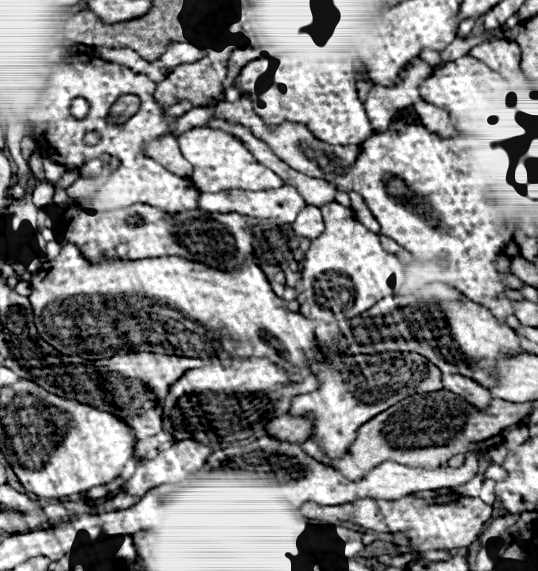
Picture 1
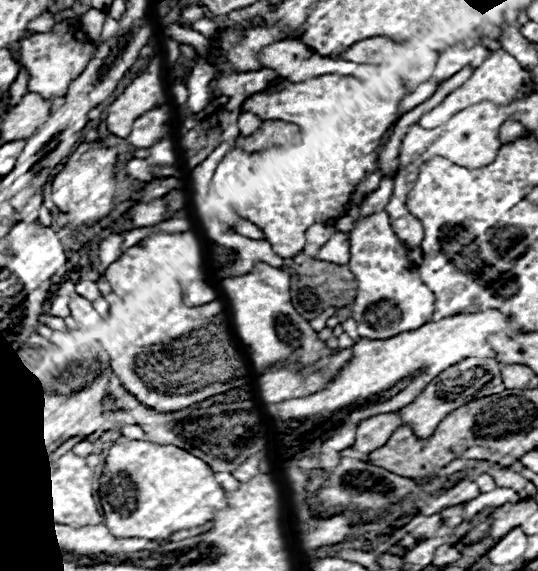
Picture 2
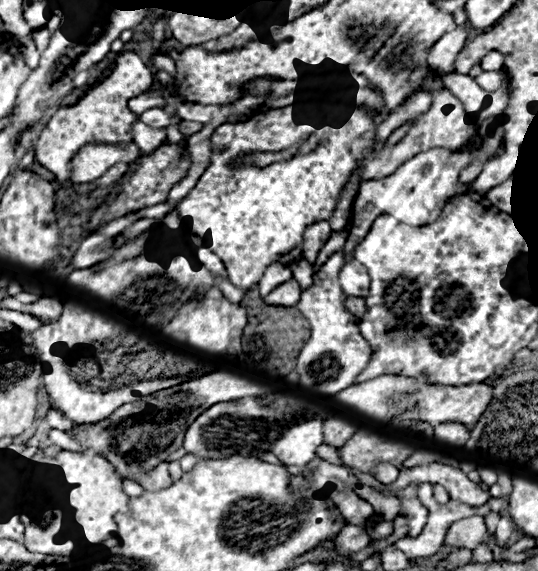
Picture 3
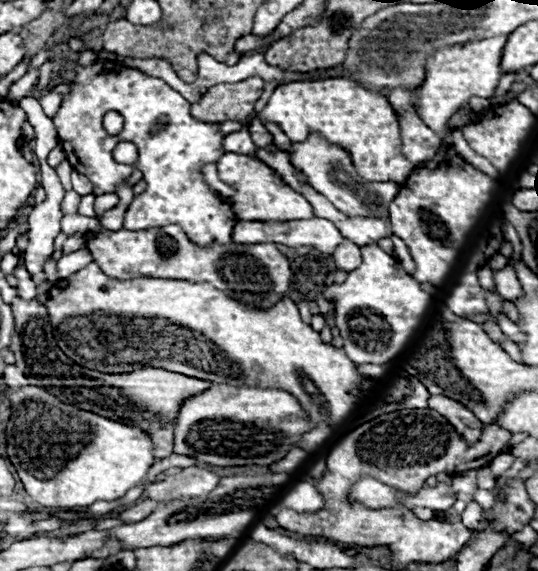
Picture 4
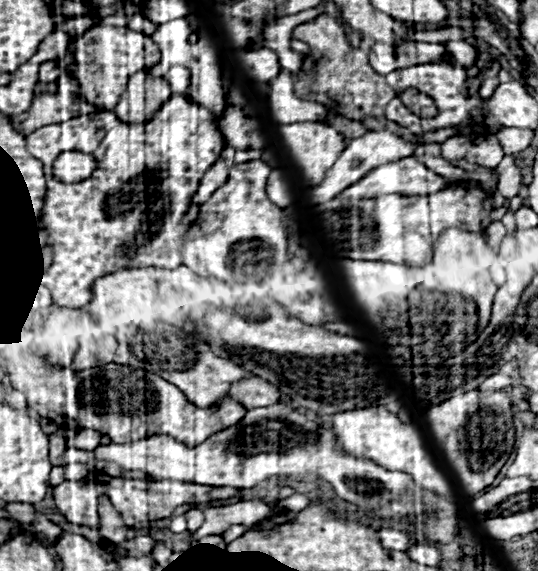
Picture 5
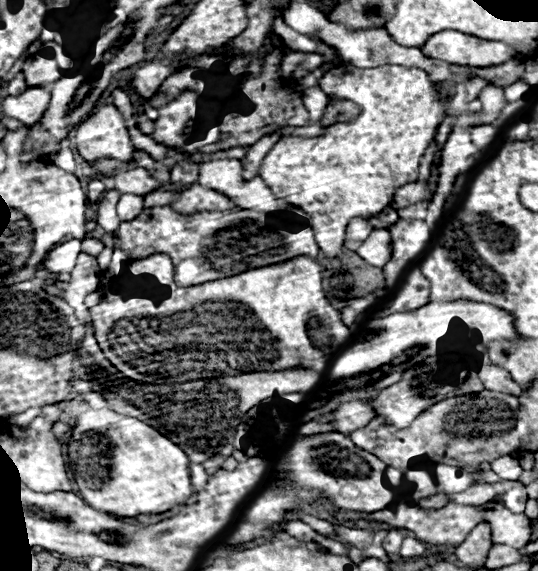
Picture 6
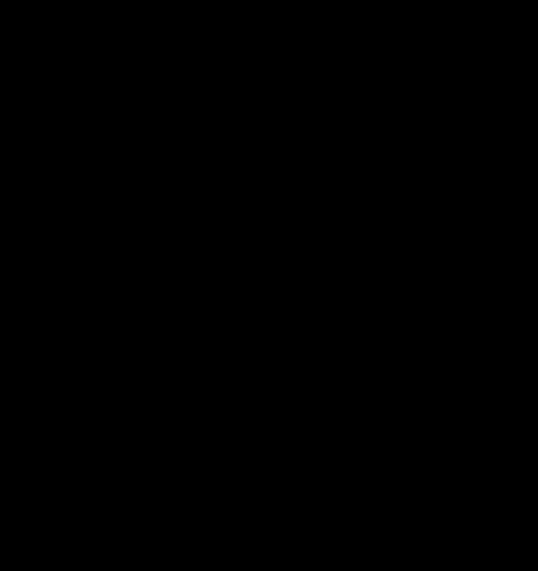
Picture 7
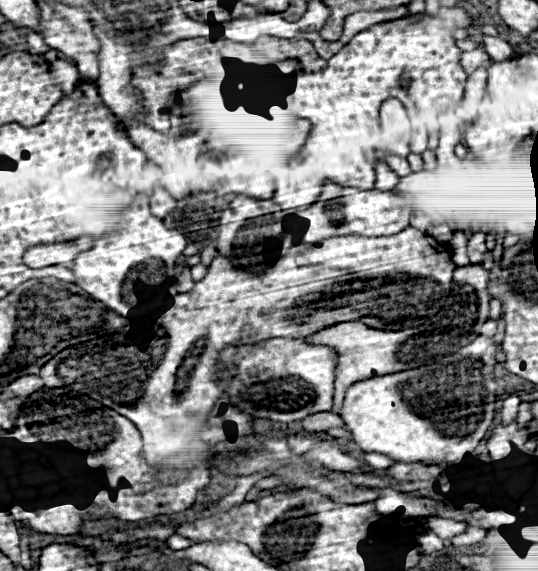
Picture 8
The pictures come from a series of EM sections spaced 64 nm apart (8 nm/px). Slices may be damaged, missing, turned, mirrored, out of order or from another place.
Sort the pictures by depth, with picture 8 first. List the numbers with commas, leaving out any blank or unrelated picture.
8, 4, 1, 5, 6, 2, 3

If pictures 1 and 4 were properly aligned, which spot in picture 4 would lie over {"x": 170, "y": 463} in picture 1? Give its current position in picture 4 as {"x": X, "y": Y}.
{"x": 182, "y": 484}

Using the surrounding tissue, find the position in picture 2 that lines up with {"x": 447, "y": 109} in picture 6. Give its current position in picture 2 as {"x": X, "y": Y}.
{"x": 394, "y": 99}

